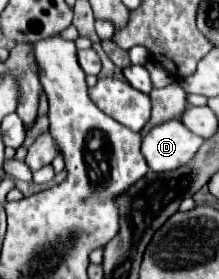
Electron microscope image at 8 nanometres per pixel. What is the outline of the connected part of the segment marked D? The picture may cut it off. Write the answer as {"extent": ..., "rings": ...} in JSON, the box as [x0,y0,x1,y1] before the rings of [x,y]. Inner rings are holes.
{"extent":[142,122,202,172],"rings":[[[164,122],[162,126],[154,126],[142,140],[142,156],[150,170],[168,172],[190,162],[202,142],[182,122]]]}

